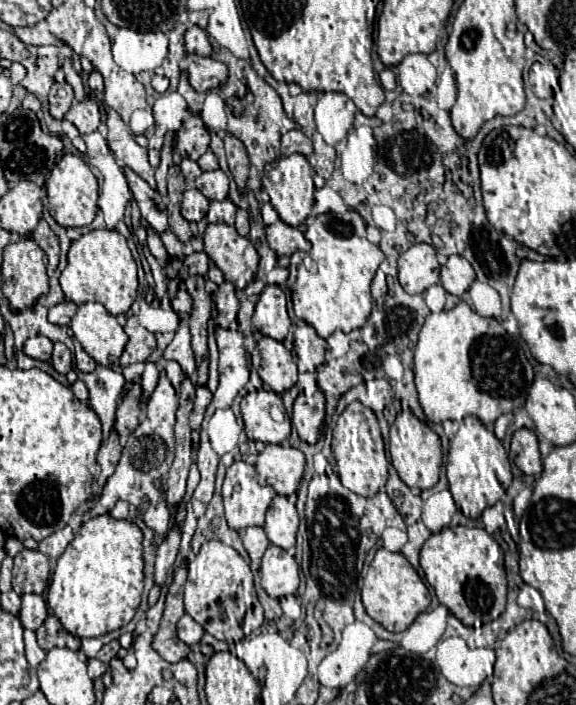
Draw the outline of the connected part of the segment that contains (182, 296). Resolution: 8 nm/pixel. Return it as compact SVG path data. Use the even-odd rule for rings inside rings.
M185 284L179 286L179 292L171 300L171 306L177 314L189 314L193 308L193 300L185 290Z

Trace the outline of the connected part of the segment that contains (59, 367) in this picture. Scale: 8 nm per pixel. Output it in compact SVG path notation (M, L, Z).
M55 342L51 364L53 364L53 368L55 368L59 374L67 374L67 372L73 368L73 362L71 362L71 352L69 352L69 348L67 348L65 344Z

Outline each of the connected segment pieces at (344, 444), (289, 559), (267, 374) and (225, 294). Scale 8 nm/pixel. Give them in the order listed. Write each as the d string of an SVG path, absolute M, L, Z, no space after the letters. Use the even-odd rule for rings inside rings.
M351 402L337 420L333 428L331 450L337 460L337 474L345 488L359 496L375 496L387 482L387 458L383 448L383 438L373 410L365 408L361 402Z
M271 544L261 562L261 584L273 598L295 594L299 586L299 564L287 550Z
M261 338L251 354L251 362L263 384L277 394L283 394L297 382L295 358L279 340Z
M223 282L219 286L219 290L215 292L215 308L217 308L215 324L221 326L221 328L229 328L231 322L235 322L237 310L239 310L239 302L237 302L233 284Z

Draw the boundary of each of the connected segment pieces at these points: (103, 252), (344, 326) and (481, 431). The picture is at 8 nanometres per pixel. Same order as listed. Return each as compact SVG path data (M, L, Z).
M91 230L71 242L67 268L61 272L61 288L65 298L79 304L99 302L109 314L125 314L137 298L137 264L127 246L127 240L117 230Z
M347 210L345 214L319 214L309 220L305 238L311 242L309 252L295 252L289 264L289 288L293 310L299 318L315 328L321 338L329 338L341 330L349 334L361 328L373 308L369 284L377 266L385 258L383 252L367 240L367 224L359 212Z
M475 416L463 418L459 432L451 440L445 466L453 500L459 506L459 510L471 520L481 518L481 512L487 506L493 506L505 494L513 480L509 458L503 444Z

